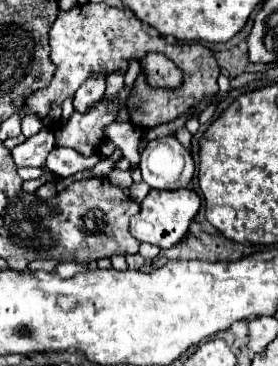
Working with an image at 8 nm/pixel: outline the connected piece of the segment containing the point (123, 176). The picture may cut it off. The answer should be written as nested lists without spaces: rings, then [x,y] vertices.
[[[113,168],[109,174],[107,174],[109,182],[111,184],[117,184],[117,186],[123,186],[123,190],[127,190],[133,180],[131,180],[131,172],[129,170],[119,170],[119,168]]]

